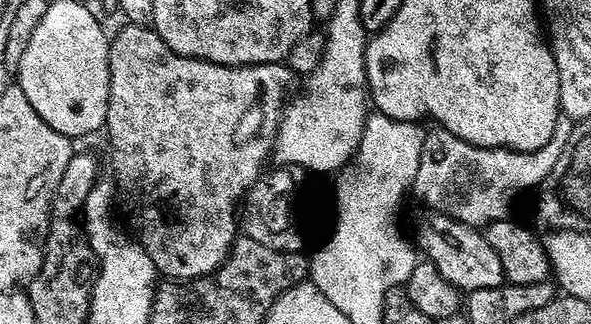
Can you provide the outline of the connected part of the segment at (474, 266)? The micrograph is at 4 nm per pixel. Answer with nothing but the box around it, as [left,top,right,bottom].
[417,214,504,293]

